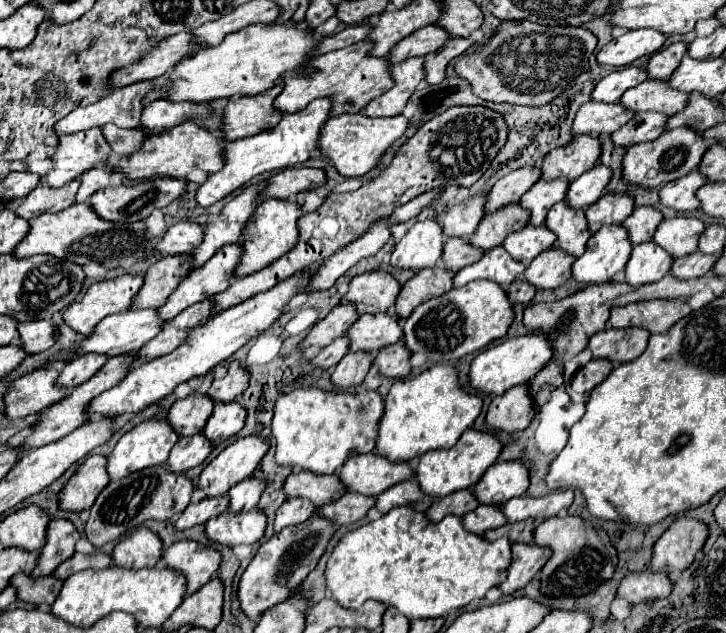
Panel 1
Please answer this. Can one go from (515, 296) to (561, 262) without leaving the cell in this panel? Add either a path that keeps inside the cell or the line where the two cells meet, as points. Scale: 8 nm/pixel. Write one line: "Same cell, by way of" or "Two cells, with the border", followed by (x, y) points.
Two cells, with the border (520, 278), (524, 282), (527, 282), (528, 284), (534, 286), (534, 288), (537, 291)

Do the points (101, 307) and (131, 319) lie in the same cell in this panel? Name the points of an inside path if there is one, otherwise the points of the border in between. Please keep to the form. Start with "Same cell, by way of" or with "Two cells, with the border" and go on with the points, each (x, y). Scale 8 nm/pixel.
Two cells, with the border (85, 337), (91, 336), (91, 333), (94, 333), (94, 330), (98, 327), (98, 324), (104, 318), (106, 318), (106, 316), (133, 309)

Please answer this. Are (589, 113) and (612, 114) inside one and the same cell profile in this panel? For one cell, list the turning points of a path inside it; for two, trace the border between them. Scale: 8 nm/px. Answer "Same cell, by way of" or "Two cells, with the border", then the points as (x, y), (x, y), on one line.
Same cell, by way of (599, 114)

